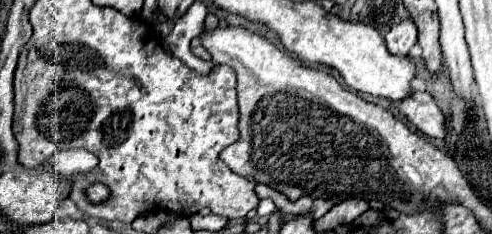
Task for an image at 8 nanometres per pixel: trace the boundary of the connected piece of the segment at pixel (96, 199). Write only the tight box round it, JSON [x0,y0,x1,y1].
[85,184,111,204]

